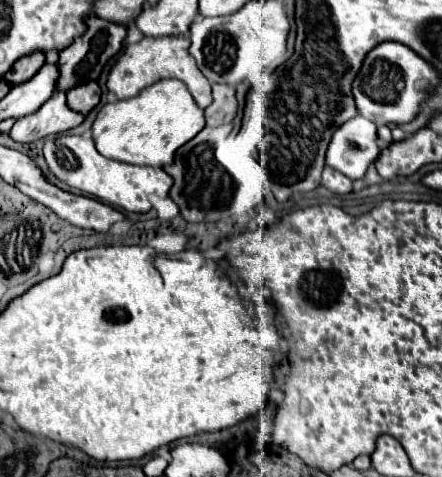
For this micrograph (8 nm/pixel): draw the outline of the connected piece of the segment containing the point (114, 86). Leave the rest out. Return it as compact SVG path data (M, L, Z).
M164 36L160 40L140 40L136 44L128 44L122 54L118 56L116 64L112 66L110 74L108 74L108 90L116 94L118 100L128 100L138 96L144 88L152 86L158 80L164 78L176 78L182 80L188 88L188 92L192 94L194 102L204 110L210 102L210 84L208 80L204 80L204 74L196 68L196 62L192 60L192 56L188 56L188 38L186 36Z

